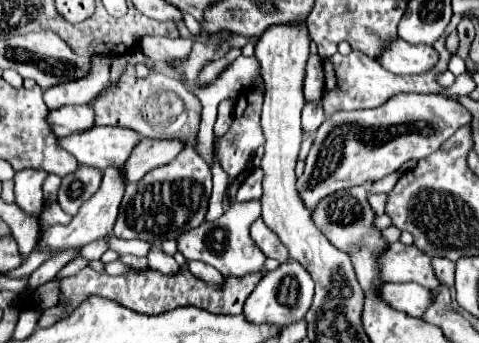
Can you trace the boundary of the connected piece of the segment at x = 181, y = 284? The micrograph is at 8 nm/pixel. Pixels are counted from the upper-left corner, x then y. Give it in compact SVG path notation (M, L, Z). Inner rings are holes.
M83 268L75 276L63 278L61 280L61 298L69 298L71 306L67 314L79 304L79 300L95 294L103 298L111 298L119 302L121 306L127 306L139 314L161 314L167 310L173 310L177 306L197 306L197 308L207 308L207 312L213 314L241 314L243 312L243 302L247 296L253 292L261 276L243 276L243 278L227 278L227 284L223 288L211 288L203 284L201 280L195 280L189 270L179 270L175 274L161 274L157 270L129 270L121 276L109 276L109 274L99 274L91 268Z

